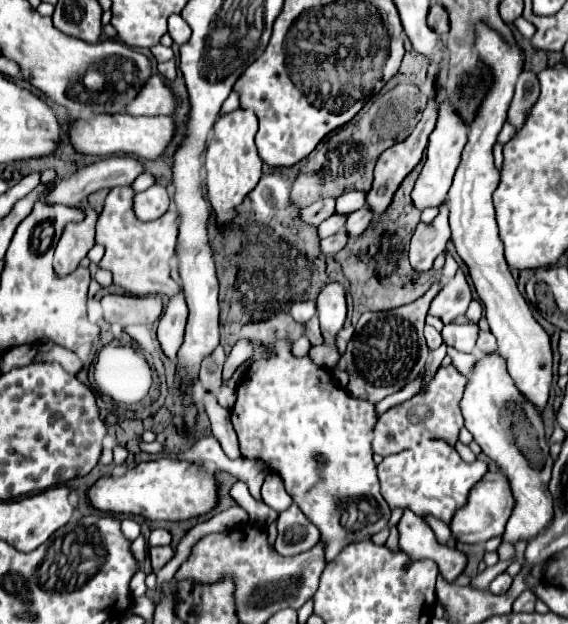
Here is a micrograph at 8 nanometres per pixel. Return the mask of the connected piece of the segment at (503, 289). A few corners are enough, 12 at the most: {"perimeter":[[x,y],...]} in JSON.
{"perimeter":[[485,22],[493,72],[447,196],[469,268],[509,376],[543,412],[551,344],[503,258],[493,146],[525,54]]}

